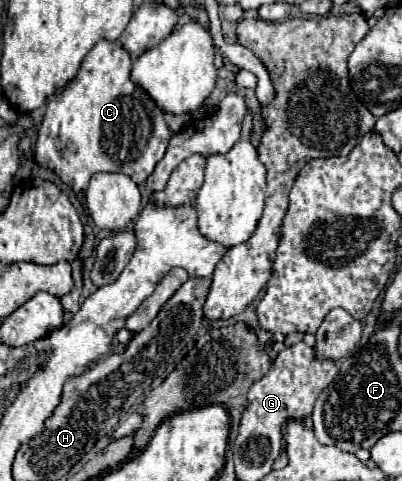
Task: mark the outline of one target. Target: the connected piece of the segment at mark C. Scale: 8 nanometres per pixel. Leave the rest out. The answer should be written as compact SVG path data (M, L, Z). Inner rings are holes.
M102 40L86 54L76 78L46 106L34 146L34 156L42 168L52 170L74 192L86 190L90 178L98 172L122 172L136 184L144 184L168 148L172 132L164 122L164 112L140 86L130 80L130 70L130 54L118 42Z

